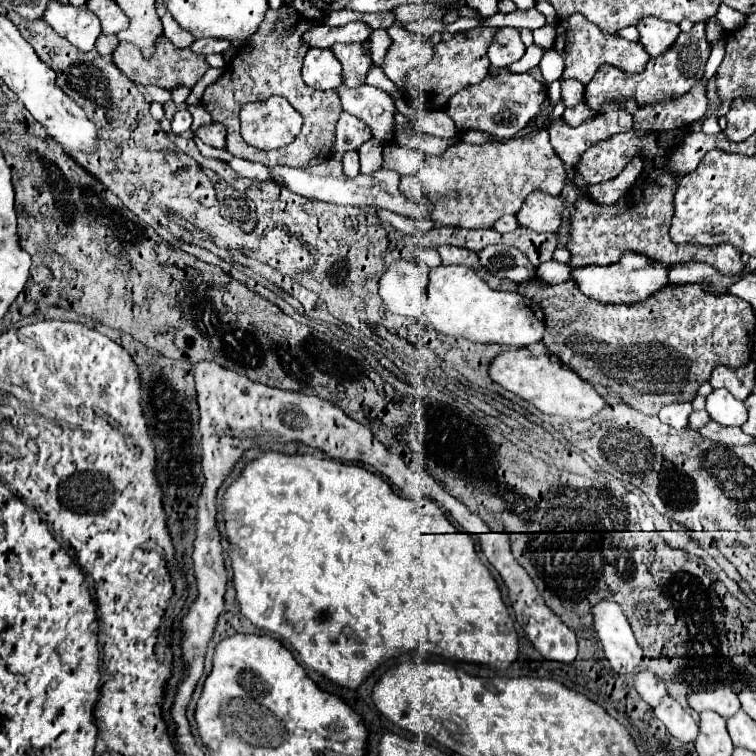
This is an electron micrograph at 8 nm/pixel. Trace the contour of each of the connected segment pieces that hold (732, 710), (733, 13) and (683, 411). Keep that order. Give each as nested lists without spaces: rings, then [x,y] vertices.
[[[728,686],[726,688],[718,688],[718,690],[710,690],[710,692],[706,692],[706,690],[694,692],[694,694],[690,694],[688,704],[696,712],[714,710],[724,718],[732,718],[740,710],[738,694]]]
[[[722,4],[716,12],[716,18],[720,22],[720,26],[726,30],[726,32],[732,32],[732,30],[738,30],[738,26],[742,26],[742,22],[746,20],[746,16],[742,16],[742,12]]]
[[[680,402],[680,404],[672,404],[672,406],[664,406],[658,414],[658,418],[664,424],[670,424],[674,428],[686,428],[688,426],[688,418],[692,414],[692,404],[690,402]]]

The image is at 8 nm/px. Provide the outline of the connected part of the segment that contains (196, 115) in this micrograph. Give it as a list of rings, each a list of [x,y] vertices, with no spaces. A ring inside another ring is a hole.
[[[190,105],[188,106],[188,110],[190,111],[193,117],[193,123],[191,126],[191,130],[194,133],[193,140],[202,154],[202,148],[200,148],[200,142],[202,141],[200,141],[200,139],[196,136],[196,130],[202,126],[210,124],[212,122],[212,118],[202,105]]]

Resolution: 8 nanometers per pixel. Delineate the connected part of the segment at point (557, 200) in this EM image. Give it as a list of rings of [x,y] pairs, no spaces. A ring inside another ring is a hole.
[[[534,190],[534,194],[530,194],[522,204],[516,218],[520,226],[530,228],[534,232],[556,232],[562,224],[564,208],[566,206],[562,196],[542,194]]]

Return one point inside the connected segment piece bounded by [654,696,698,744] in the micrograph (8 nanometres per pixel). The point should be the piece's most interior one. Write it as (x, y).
(680, 724)

